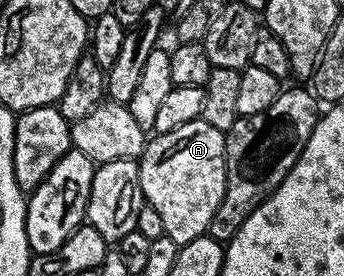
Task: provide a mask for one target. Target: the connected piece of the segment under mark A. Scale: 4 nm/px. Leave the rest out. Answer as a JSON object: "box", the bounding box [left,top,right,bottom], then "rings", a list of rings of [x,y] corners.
{"box":[137,119,227,245],"rings":[[[202,119],[184,123],[181,127],[173,127],[173,131],[155,133],[137,160],[143,200],[161,215],[165,226],[163,236],[173,239],[173,243],[178,245],[204,236],[210,230],[213,215],[217,215],[217,207],[221,207],[221,199],[227,190],[227,139],[224,130],[209,127],[209,123]]]}

